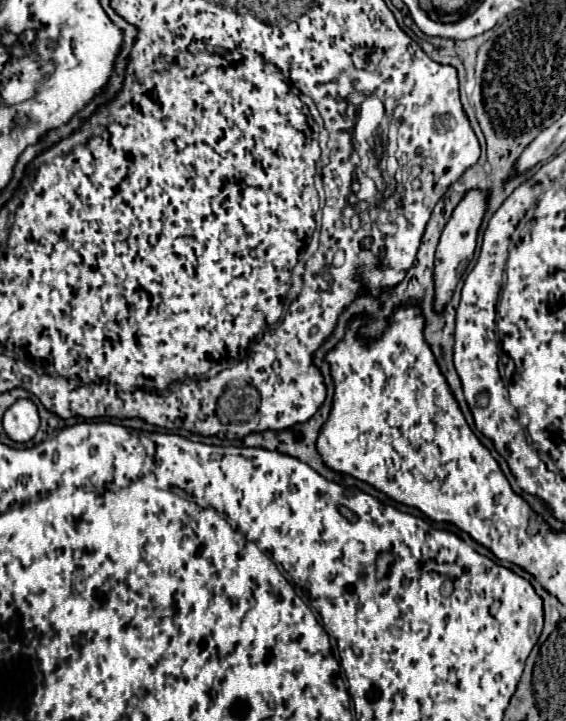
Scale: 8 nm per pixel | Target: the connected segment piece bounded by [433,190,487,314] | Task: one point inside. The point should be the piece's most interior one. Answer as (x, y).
(457, 244)

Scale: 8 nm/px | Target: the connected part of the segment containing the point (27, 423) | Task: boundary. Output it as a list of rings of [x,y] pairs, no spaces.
[[[17,400],[3,416],[3,430],[13,442],[29,442],[37,428],[39,414],[31,400]]]

